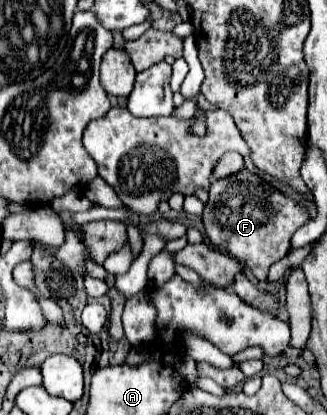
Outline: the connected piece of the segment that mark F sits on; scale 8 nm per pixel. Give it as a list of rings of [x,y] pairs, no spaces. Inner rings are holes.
[[[248,171],[214,181],[210,185],[210,199],[202,213],[210,243],[216,249],[240,259],[258,281],[264,281],[268,267],[288,253],[294,231],[308,219],[310,217],[302,205],[296,205],[292,199]]]

